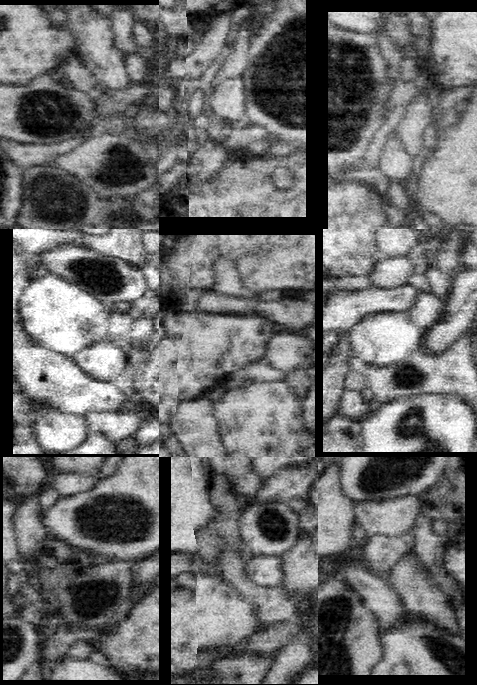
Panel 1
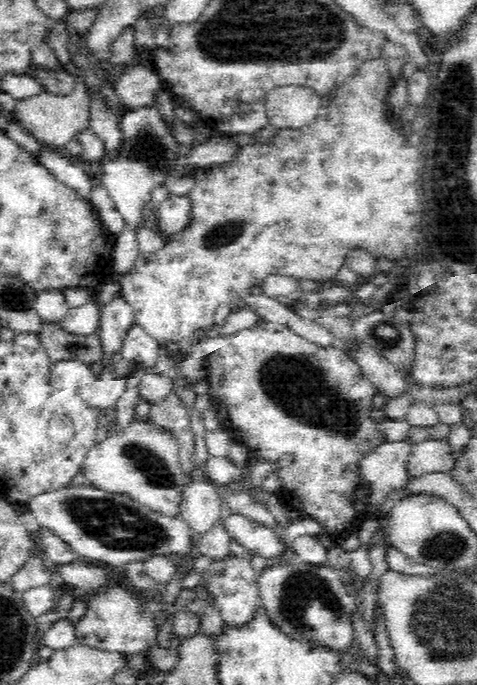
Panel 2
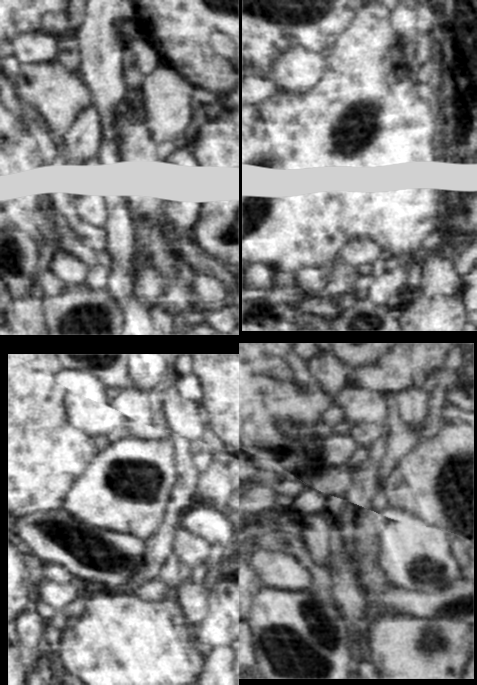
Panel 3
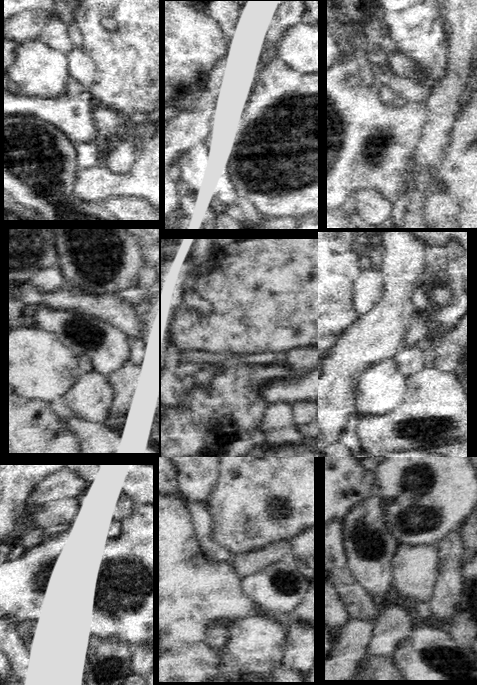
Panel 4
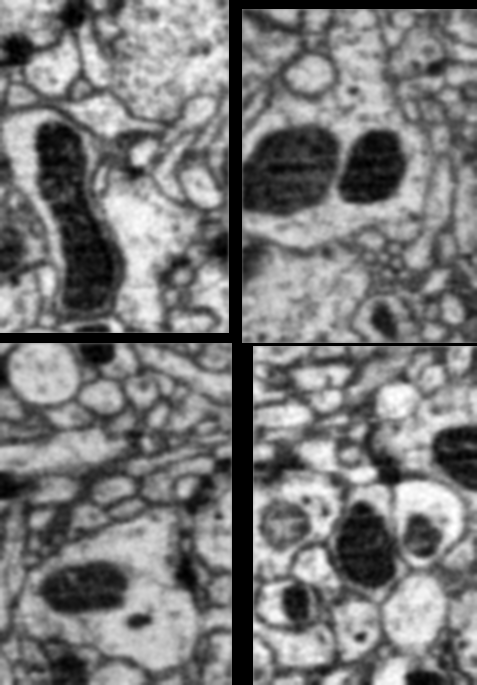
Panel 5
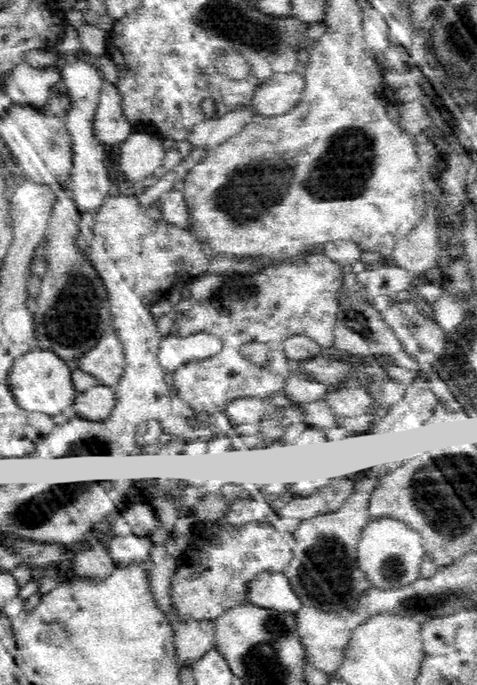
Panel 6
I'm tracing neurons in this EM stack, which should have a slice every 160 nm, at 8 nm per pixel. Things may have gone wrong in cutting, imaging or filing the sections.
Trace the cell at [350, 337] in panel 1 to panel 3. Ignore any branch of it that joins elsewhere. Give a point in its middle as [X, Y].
[361, 407]

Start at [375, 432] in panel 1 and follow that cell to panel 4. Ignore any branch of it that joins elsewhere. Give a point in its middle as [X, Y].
[429, 491]

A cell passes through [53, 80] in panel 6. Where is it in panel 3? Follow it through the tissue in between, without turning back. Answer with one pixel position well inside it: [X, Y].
[40, 45]

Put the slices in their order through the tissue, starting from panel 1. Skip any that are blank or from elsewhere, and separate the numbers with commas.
1, 4, 5, 6, 3, 2

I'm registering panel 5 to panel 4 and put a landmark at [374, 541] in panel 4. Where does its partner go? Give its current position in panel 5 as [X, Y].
[369, 561]

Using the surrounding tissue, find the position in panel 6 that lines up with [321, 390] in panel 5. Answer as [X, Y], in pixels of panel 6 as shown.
[283, 388]

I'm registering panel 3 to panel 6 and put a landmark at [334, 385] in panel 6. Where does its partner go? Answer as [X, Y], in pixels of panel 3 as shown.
[346, 391]

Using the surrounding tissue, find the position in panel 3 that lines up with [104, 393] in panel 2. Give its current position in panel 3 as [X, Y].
[107, 423]

